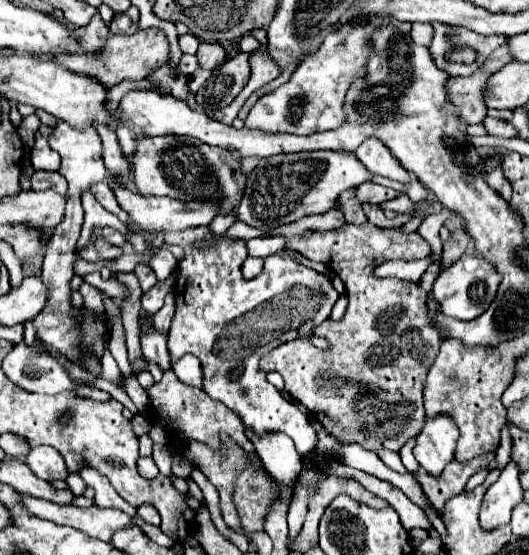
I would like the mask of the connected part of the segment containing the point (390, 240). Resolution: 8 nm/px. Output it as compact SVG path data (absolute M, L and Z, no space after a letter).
M345 224L341 230L317 232L311 238L303 240L299 236L289 238L287 248L311 258L313 262L323 262L329 266L343 282L349 292L349 308L343 320L317 326L317 336L325 336L331 342L327 352L313 348L309 338L297 338L285 342L271 350L261 360L263 370L277 370L285 380L285 390L301 402L333 436L349 442L359 442L367 450L401 450L401 446L421 432L421 420L425 420L423 410L423 386L427 378L427 370L433 366L435 356L441 346L441 336L431 326L431 318L427 314L427 292L419 282L399 280L399 278L377 278L373 276L373 268L385 260L417 260L431 254L427 240L423 240L417 232L403 234L401 230L385 230L373 224L351 226Z

